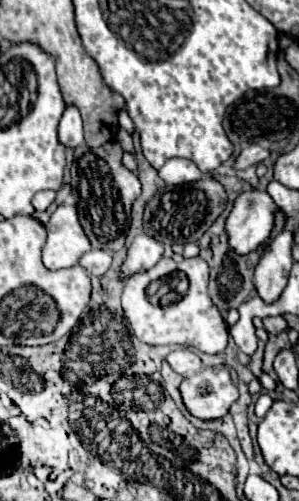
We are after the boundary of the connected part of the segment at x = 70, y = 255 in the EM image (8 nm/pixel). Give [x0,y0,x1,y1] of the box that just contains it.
[42,205,90,269]

